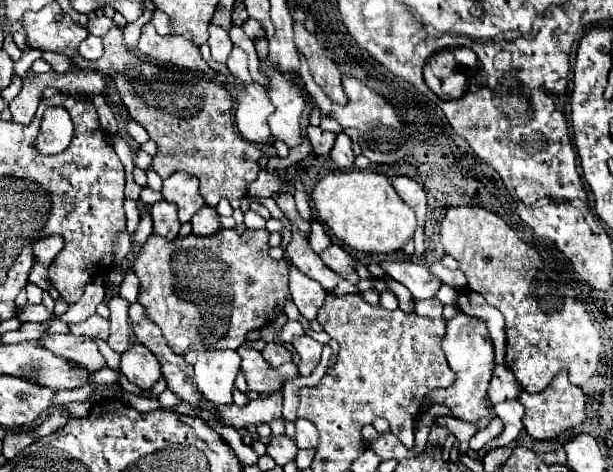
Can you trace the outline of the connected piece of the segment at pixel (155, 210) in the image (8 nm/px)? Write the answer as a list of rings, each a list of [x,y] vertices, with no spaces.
[[[155,202],[151,206],[151,216],[153,216],[153,234],[159,234],[167,240],[175,240],[181,228],[181,222],[177,218],[177,208],[171,202]]]

